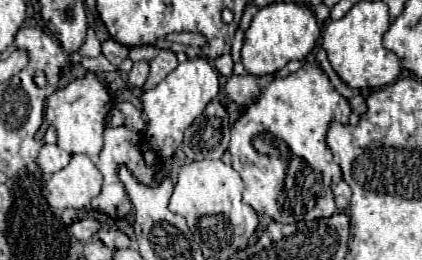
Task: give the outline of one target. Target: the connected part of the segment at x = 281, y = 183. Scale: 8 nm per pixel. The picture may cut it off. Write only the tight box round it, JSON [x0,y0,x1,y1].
[229,62,349,224]

